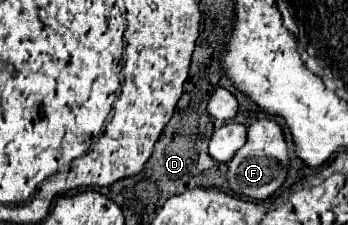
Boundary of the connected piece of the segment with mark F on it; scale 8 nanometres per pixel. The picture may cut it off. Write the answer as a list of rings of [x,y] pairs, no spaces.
[[[258,119],[248,127],[248,141],[246,145],[228,161],[228,181],[230,187],[238,195],[246,195],[250,199],[266,199],[270,197],[286,179],[290,169],[290,149],[284,139],[282,127],[274,119]]]

